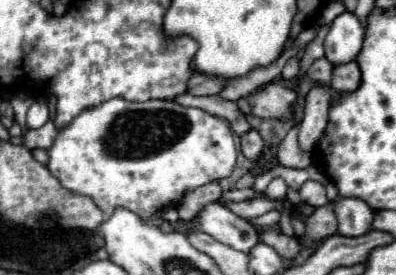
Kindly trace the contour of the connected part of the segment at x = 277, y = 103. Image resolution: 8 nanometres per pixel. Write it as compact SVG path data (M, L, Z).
M278 79L266 83L260 91L248 95L248 103L252 115L256 117L274 117L274 119L292 119L292 103L296 101L296 93L282 87Z

